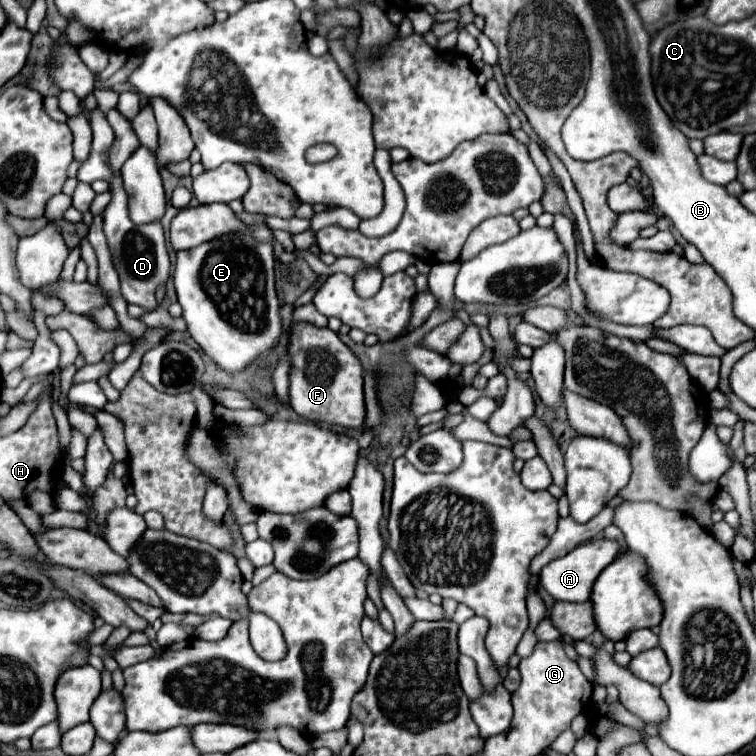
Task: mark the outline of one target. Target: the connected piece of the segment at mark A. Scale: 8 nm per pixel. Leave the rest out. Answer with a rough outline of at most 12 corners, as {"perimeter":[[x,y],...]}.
{"perimeter":[[609,539],[577,545],[547,563],[539,581],[557,601],[583,603],[615,561]]}

